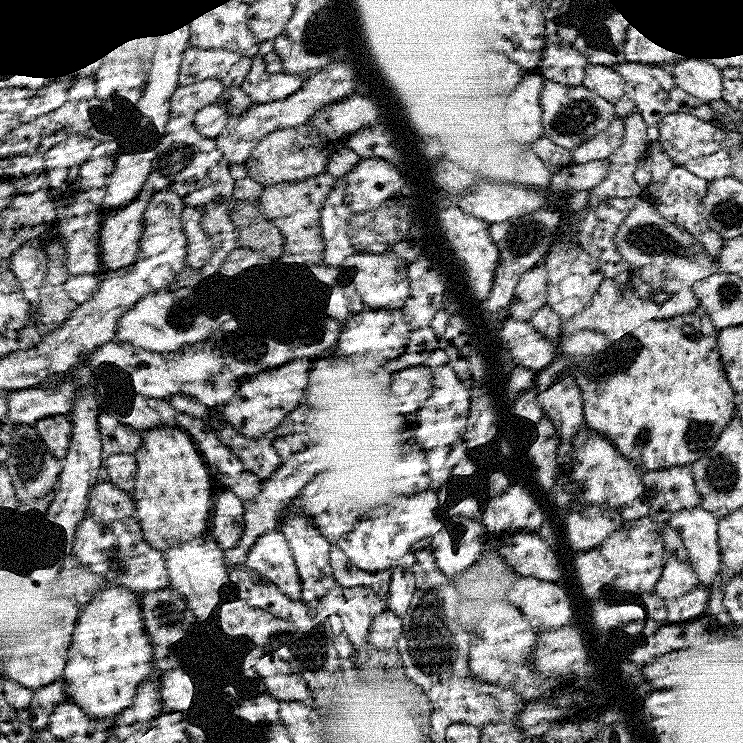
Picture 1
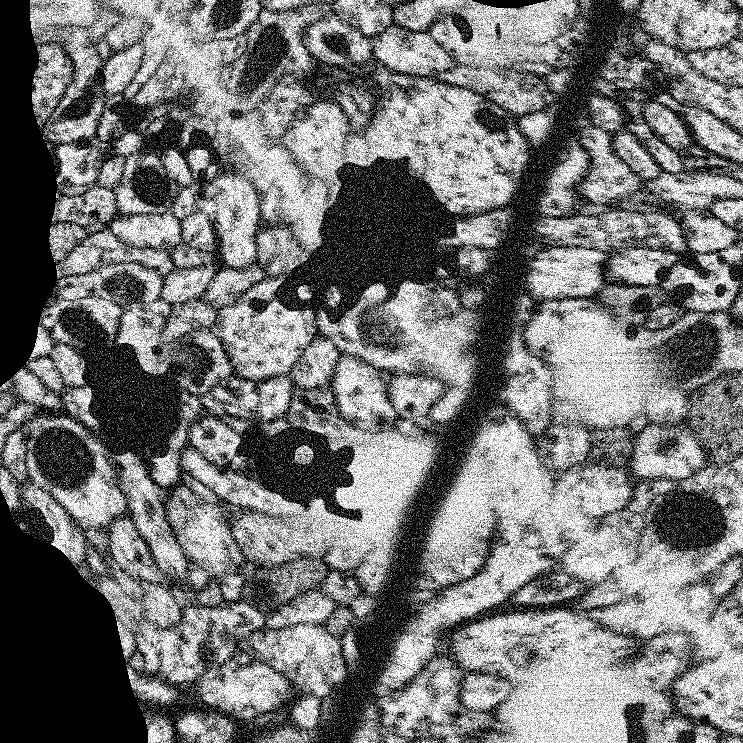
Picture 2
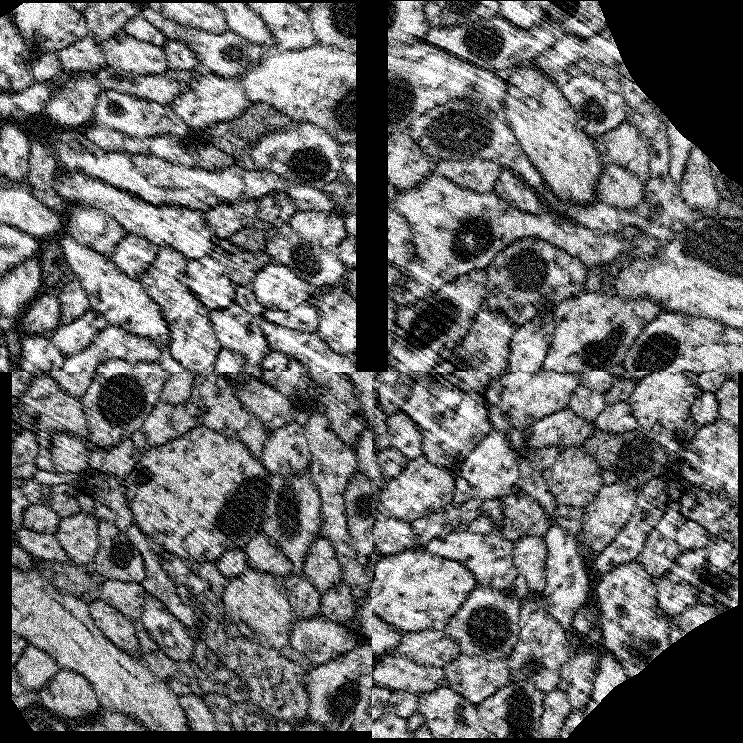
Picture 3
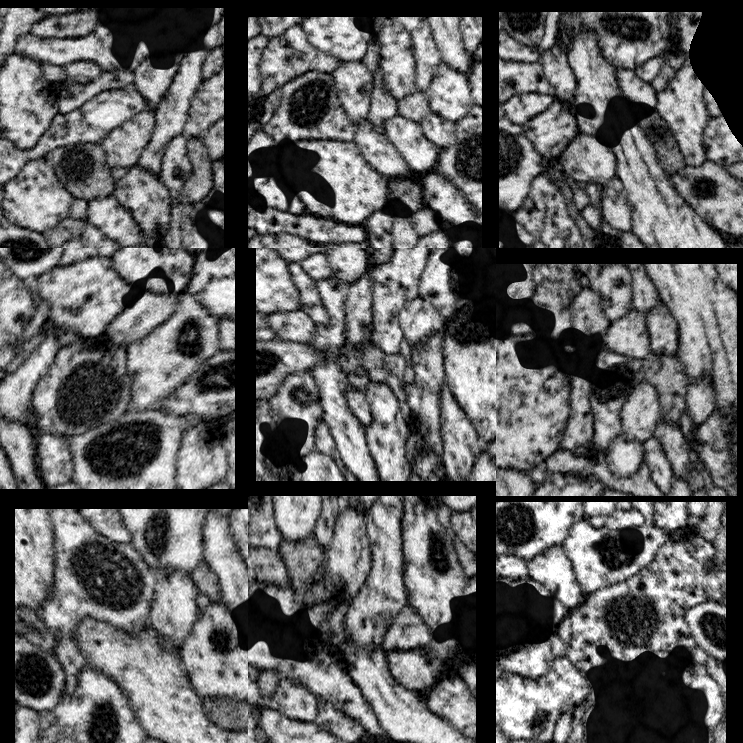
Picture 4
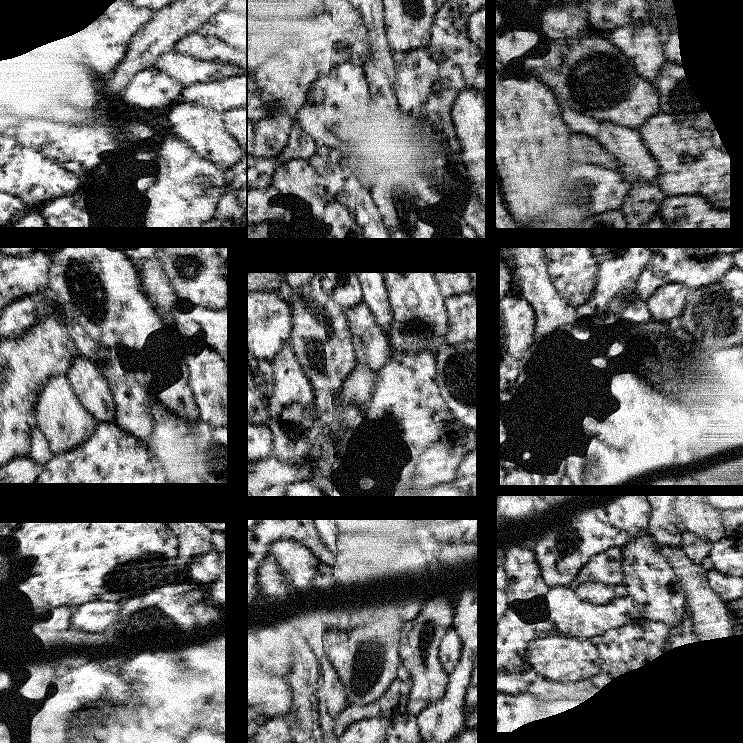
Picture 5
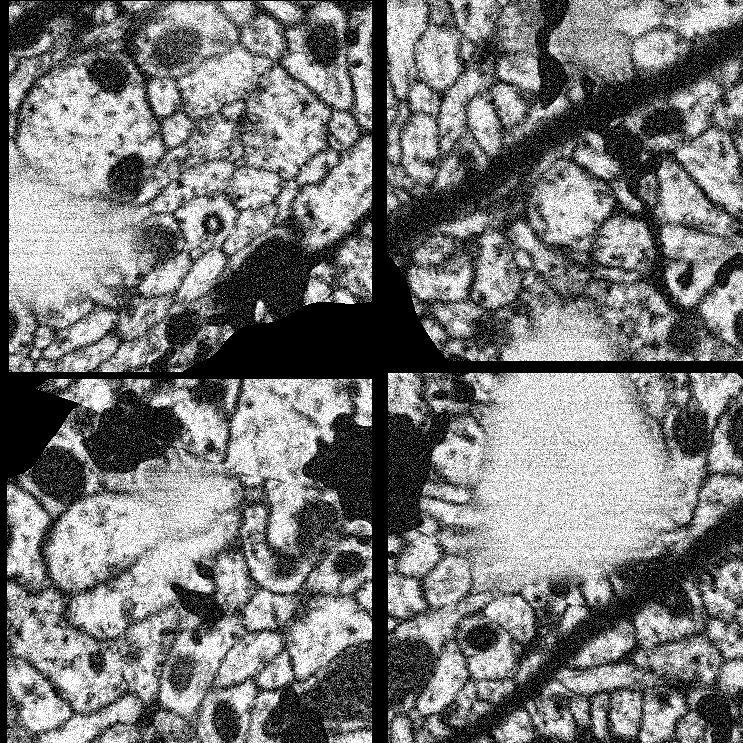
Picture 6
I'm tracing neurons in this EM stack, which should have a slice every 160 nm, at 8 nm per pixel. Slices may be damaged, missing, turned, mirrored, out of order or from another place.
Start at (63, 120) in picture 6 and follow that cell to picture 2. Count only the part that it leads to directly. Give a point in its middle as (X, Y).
(442, 156)

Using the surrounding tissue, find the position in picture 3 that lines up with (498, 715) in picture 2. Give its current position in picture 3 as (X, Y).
(637, 164)

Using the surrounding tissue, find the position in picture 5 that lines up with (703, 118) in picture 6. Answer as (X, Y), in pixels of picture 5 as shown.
(102, 334)

